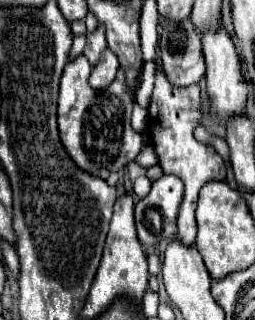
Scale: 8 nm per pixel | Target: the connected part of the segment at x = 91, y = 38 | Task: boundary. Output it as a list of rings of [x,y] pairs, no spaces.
[[[98,24],[98,28],[94,32],[86,34],[86,48],[84,48],[84,56],[88,58],[90,64],[96,64],[102,50],[106,48],[106,32],[102,28],[102,24]]]

